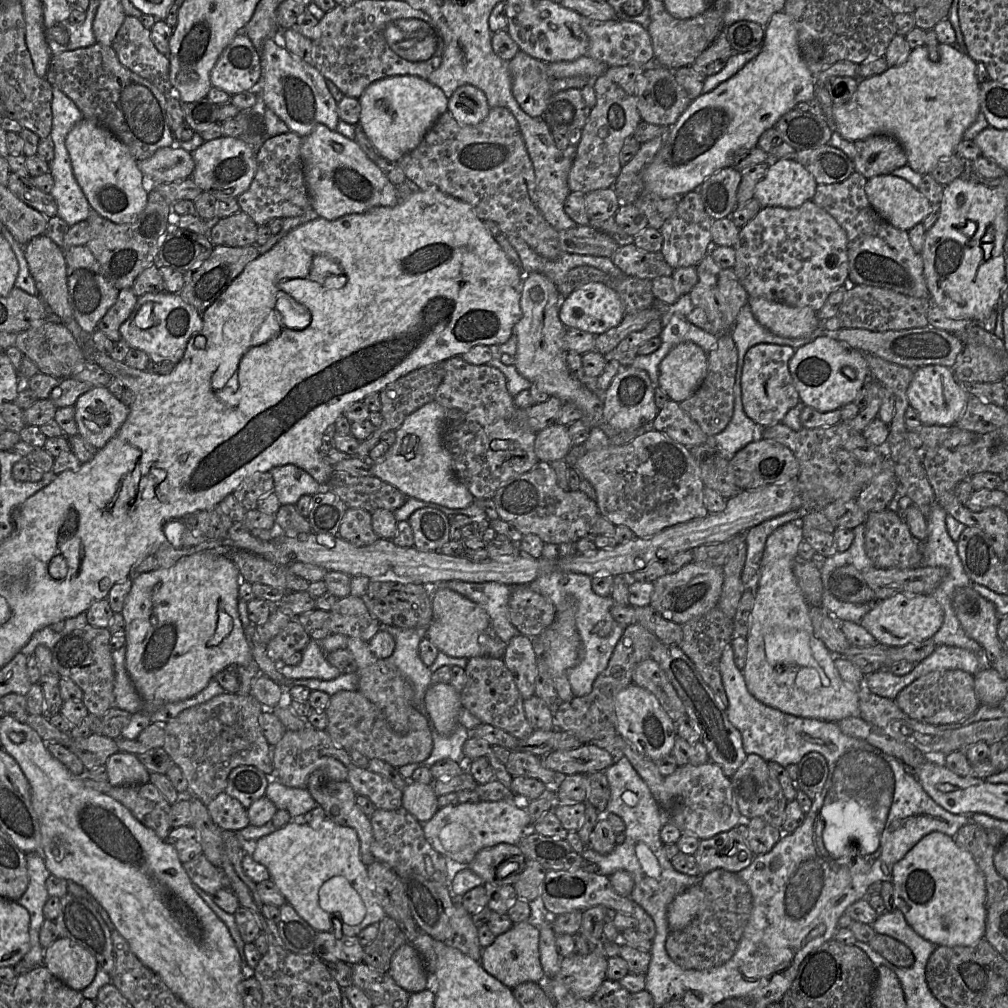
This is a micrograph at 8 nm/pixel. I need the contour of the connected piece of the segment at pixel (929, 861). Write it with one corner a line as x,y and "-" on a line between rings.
934,831
924,836
900,861
893,867
893,877
891,880
894,888
895,905
900,910
908,924
914,931
924,939
934,943
937,946
972,946
984,938
986,930
986,885
985,878
973,856
966,850
962,849
954,840
942,832

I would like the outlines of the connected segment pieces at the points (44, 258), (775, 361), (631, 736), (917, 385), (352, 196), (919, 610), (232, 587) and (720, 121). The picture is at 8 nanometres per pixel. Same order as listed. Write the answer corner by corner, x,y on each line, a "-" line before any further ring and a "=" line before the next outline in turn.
40,235
23,245
23,251
38,295
47,309
55,313
63,324
72,320
64,250
48,237
=
761,343
748,349
745,354
741,372
741,399
745,414
759,427
766,428
782,423
787,412
800,402
789,371
789,361
794,353
795,349
787,345
=
633,682
621,690
614,702
615,729
637,750
653,762
671,754
677,735
675,724
668,718
656,696
=
925,365
914,370
913,378
907,390
910,407
918,413
925,425
955,425
963,414
971,396
964,385
960,384
951,368
943,365
=
317,124
307,136
302,137
301,159
310,205
321,218
333,221
348,214
364,213
374,207
394,207
399,204
396,186
378,165
367,157
356,141
348,139
336,130
328,129
323,124
=
898,593
874,603
862,618
860,625
872,634
877,642
891,647
900,647
932,638
942,623
942,606
932,594
=
199,552
184,556
168,568
159,568
132,578
132,587
121,614
125,621
125,666
142,699
142,709
132,714
120,737
134,739
150,722
150,714
167,703
182,701
202,691
209,681
231,665
252,661
251,647
238,611
242,580
236,565
222,554
=
784,11
773,14
764,29
764,33
765,34
761,52
754,59
749,61
734,76
719,84
714,90
708,93
702,93
695,100
693,100
685,109
685,111
680,115
674,125
671,126
667,141
655,155
654,159
646,166
643,172
643,181
650,191
662,198
679,198
688,192
695,191
706,178
723,168
733,167
734,161
736,161
736,157
740,156
741,154
745,154
753,147
757,147
759,137
762,135
762,133
774,127
777,121
783,115
793,110
798,103
808,102
815,98
816,87
814,75
811,74
800,56
798,33
796,23
794,22
793,18
791,18

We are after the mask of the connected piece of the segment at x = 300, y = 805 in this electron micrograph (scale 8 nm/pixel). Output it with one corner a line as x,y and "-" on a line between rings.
276,778
270,781
265,797
270,799
278,810
288,811
292,820
318,805
306,788
288,787

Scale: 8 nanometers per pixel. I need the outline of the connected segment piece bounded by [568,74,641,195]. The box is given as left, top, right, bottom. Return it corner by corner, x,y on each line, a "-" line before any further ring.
606,75
592,81
596,103
581,130
581,139
576,145
576,154
568,176
570,192
585,195
597,189
613,187
622,167
620,152
625,141
633,136
641,116
634,95
627,94

